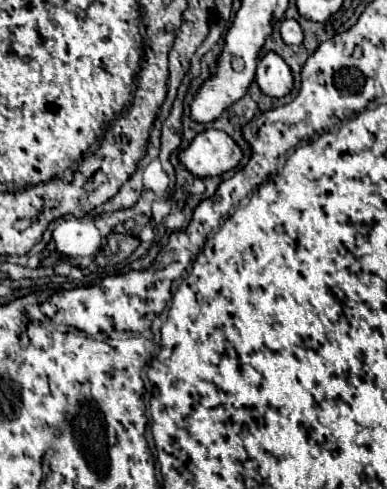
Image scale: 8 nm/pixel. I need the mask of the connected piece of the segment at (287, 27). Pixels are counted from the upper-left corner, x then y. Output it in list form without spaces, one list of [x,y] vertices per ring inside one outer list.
[[[284,19],[282,21],[282,39],[288,45],[300,45],[302,43],[304,33],[302,33],[302,27],[298,25],[296,19]]]

